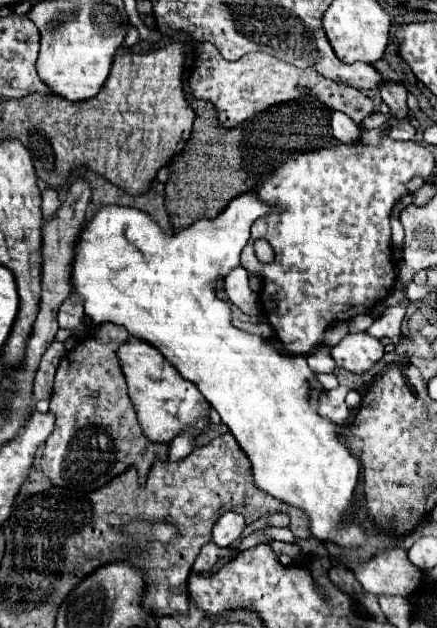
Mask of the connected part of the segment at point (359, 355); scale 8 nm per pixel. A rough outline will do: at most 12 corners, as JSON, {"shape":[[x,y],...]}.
{"shape":[[344,336],[330,354],[340,368],[366,372],[384,356],[378,338]]}

